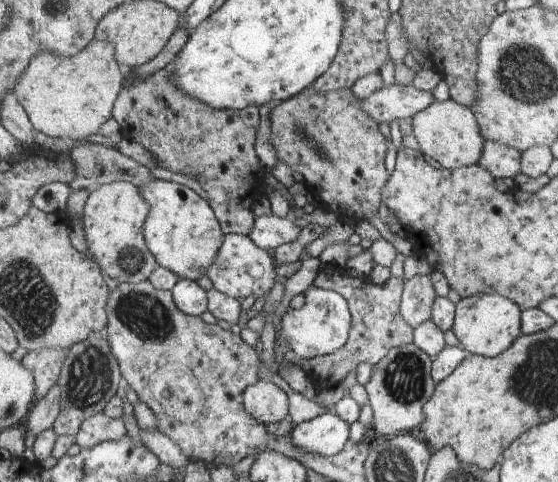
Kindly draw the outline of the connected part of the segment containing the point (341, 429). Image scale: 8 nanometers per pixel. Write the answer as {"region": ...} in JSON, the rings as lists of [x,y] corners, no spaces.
{"region":[[[324,413],[304,421],[291,433],[293,443],[314,454],[337,455],[350,446],[351,424],[337,413]]]}

